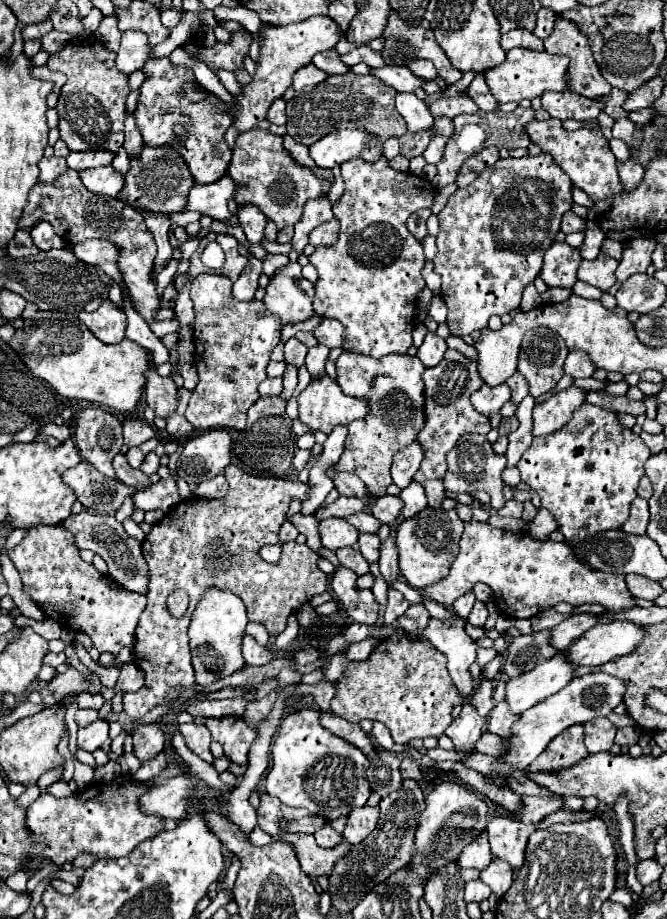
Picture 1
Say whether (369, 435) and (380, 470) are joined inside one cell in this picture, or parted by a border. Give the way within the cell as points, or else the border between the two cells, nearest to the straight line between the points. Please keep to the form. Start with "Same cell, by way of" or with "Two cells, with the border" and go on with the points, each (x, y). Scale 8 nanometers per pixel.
Same cell, by way of (375, 453)

